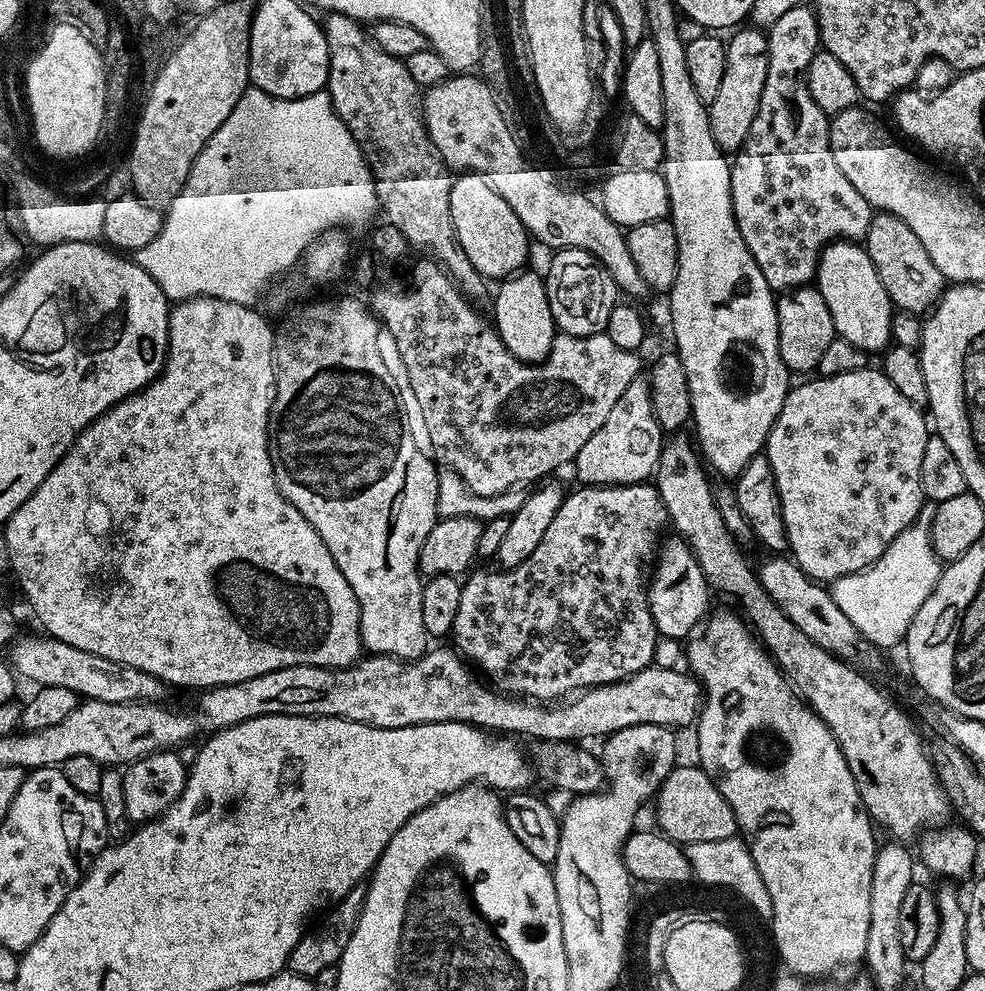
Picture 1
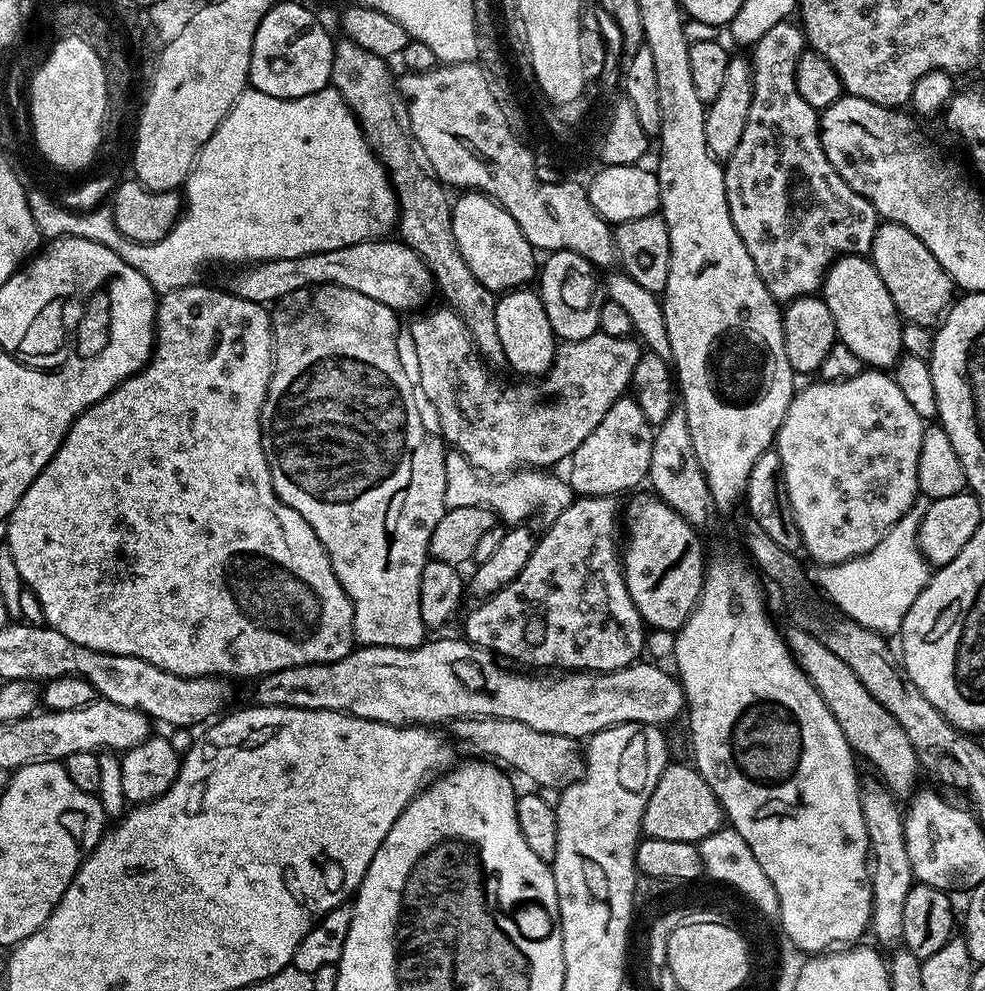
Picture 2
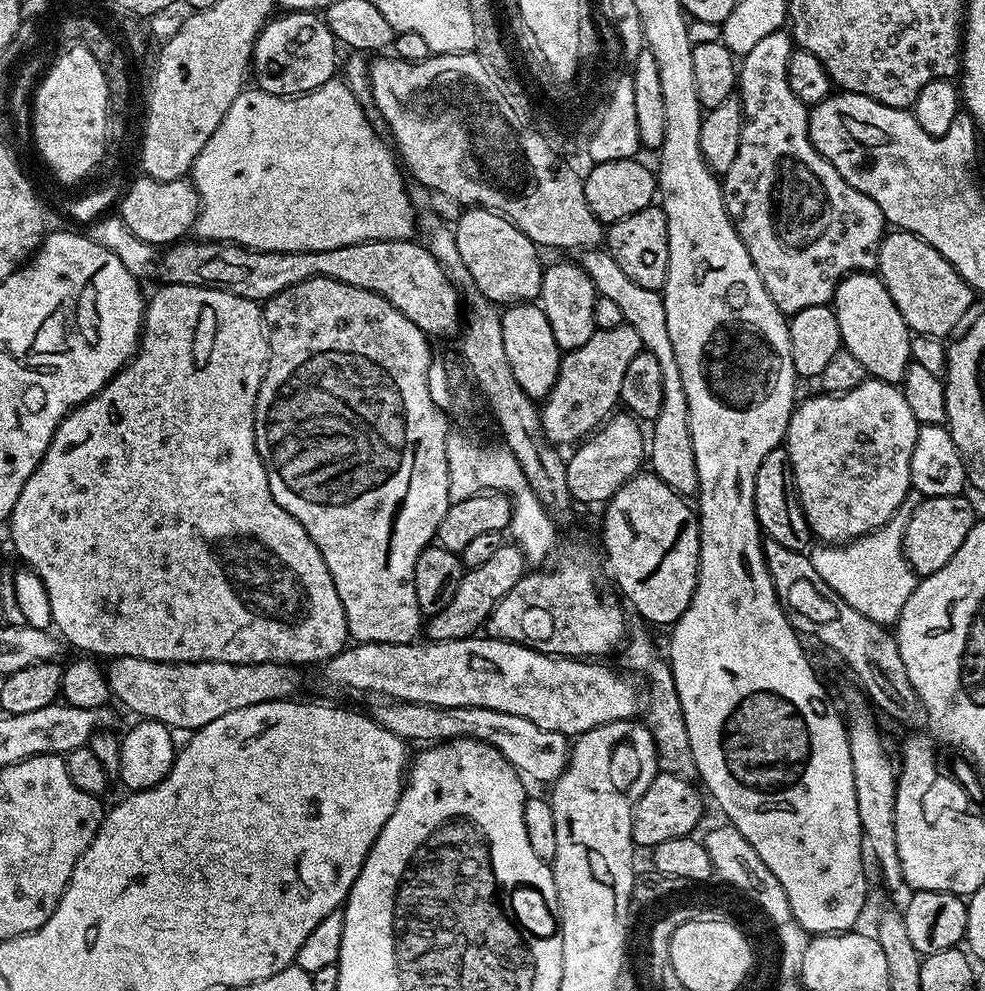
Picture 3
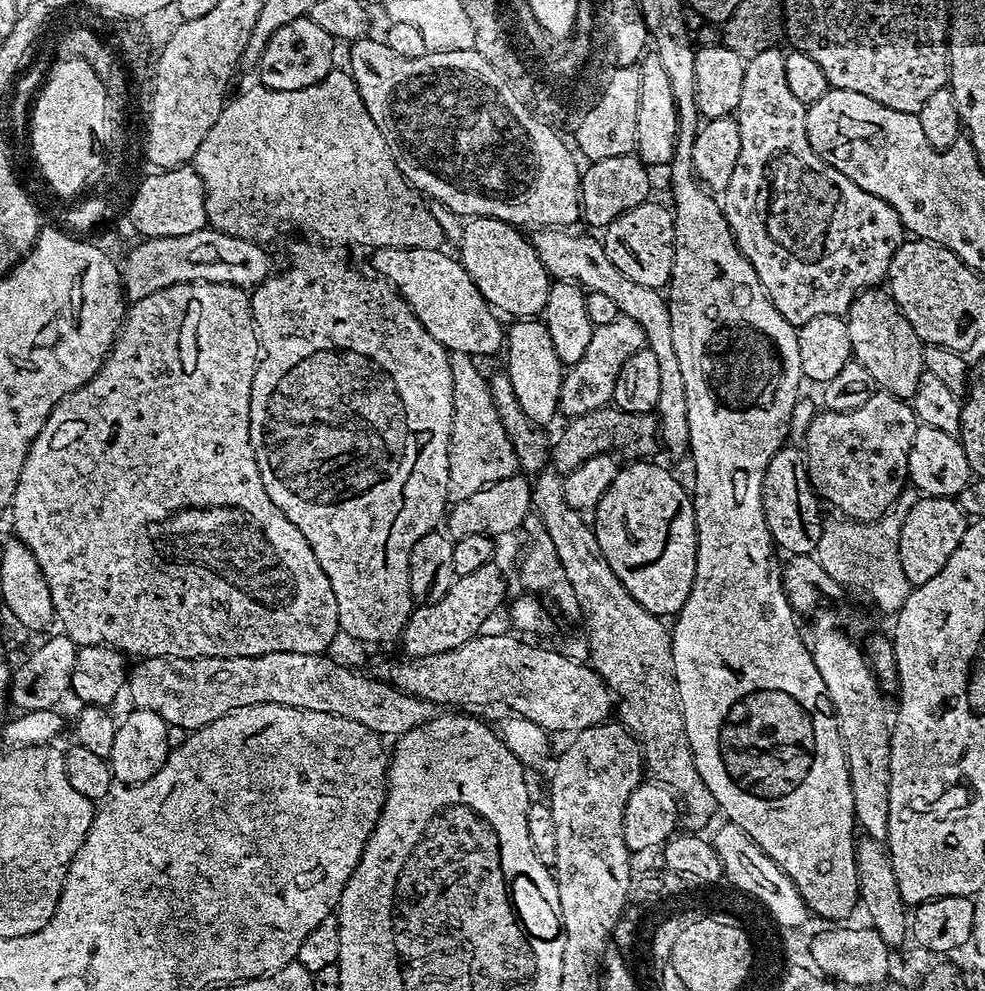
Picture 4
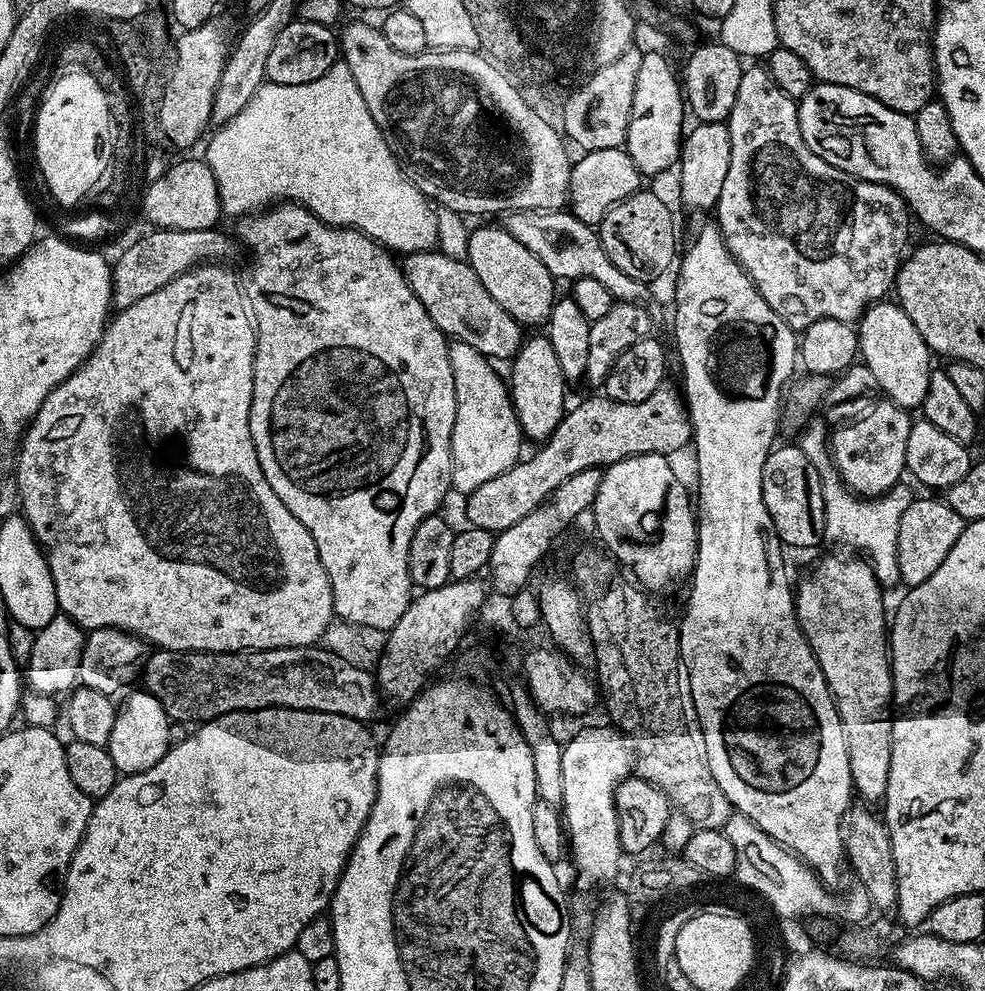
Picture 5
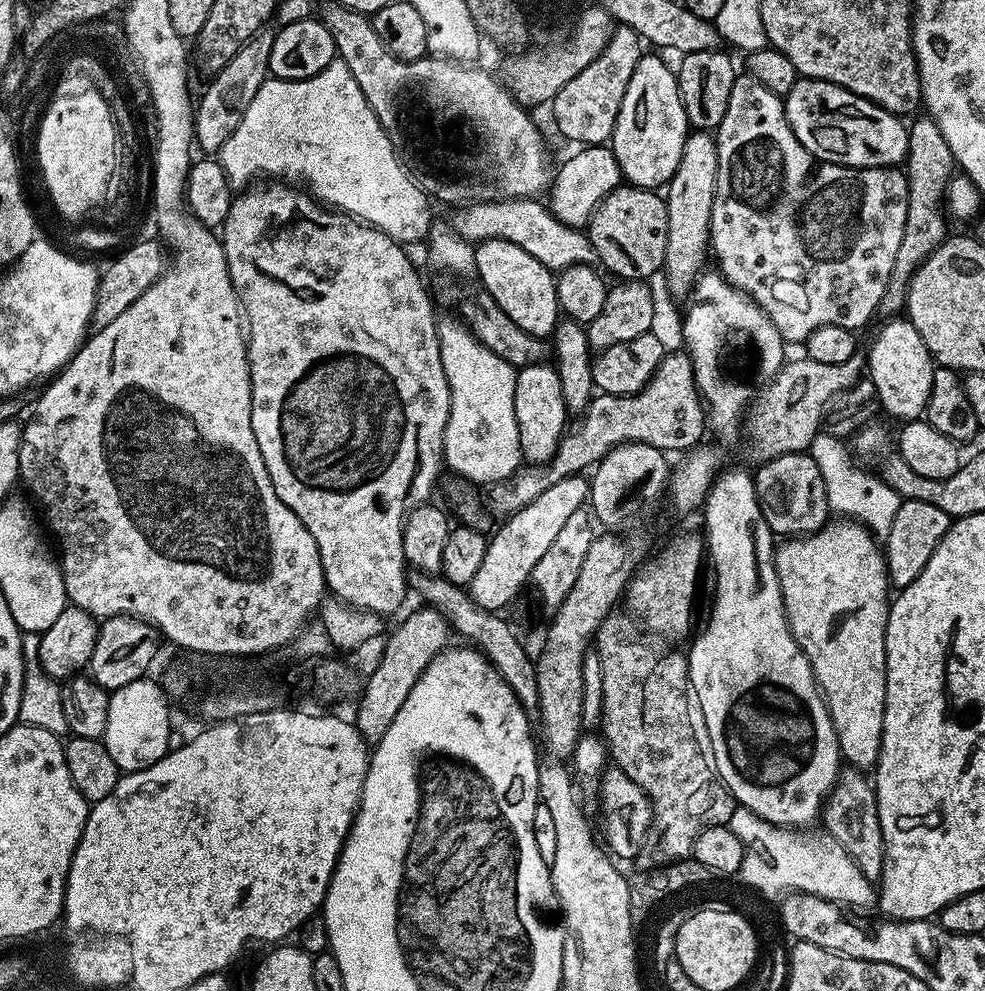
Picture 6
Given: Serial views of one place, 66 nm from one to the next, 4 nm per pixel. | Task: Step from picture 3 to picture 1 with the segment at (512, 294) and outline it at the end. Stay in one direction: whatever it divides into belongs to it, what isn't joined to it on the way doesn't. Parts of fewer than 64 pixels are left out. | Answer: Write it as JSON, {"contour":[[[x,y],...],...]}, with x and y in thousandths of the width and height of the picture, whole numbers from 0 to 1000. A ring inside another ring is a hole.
{"contour":[[[484,174],[464,177],[457,192],[457,220],[461,220],[461,236],[473,252],[473,260],[481,264],[485,272],[499,285],[508,285],[529,273],[536,262],[536,233],[530,228],[526,216],[518,212],[514,200],[495,187]]]}

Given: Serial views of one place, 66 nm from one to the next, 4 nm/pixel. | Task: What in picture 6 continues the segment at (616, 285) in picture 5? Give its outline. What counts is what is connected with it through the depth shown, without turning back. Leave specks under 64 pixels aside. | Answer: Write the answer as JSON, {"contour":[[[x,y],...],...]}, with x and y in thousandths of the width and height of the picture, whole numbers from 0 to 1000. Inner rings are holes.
{"contour":[[[526,200],[525,202],[482,203],[464,209],[457,225],[463,234],[474,242],[513,242],[522,244],[522,248],[530,248],[534,256],[542,256],[550,268],[561,272],[572,272],[584,266],[600,267],[606,261],[605,249],[597,241],[596,233],[580,230],[571,225],[560,215],[555,205],[547,206],[544,200]]]}

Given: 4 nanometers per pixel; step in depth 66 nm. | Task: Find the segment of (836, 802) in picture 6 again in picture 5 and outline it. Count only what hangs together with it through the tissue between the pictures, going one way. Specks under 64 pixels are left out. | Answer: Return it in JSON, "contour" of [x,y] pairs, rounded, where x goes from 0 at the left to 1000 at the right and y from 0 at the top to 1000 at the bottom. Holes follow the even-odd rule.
{"contour":[[[866,810],[859,817],[857,827],[853,831],[855,846],[857,847],[857,863],[860,871],[869,879],[872,895],[883,902],[886,917],[909,917],[912,906],[912,890],[908,878],[908,862],[906,851],[902,845],[902,832],[896,830],[892,822],[887,823],[876,810]]]}

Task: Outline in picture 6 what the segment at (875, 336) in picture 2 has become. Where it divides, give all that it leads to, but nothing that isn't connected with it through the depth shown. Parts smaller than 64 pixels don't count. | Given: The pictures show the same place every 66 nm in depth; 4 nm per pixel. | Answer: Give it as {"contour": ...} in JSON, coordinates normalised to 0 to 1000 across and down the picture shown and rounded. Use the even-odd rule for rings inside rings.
{"contour":[[[906,321],[903,327],[893,331],[893,336],[885,343],[879,354],[879,375],[889,391],[889,402],[894,413],[897,412],[914,426],[933,424],[942,415],[944,394],[948,390],[951,368],[946,362],[936,337],[918,321]]]}

